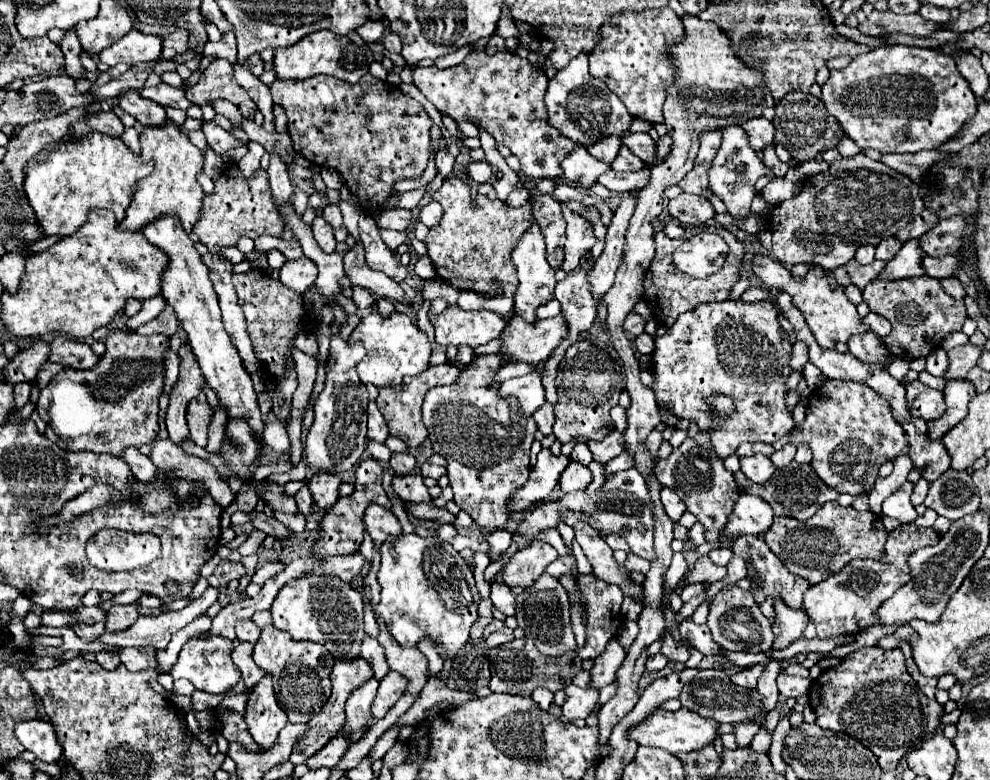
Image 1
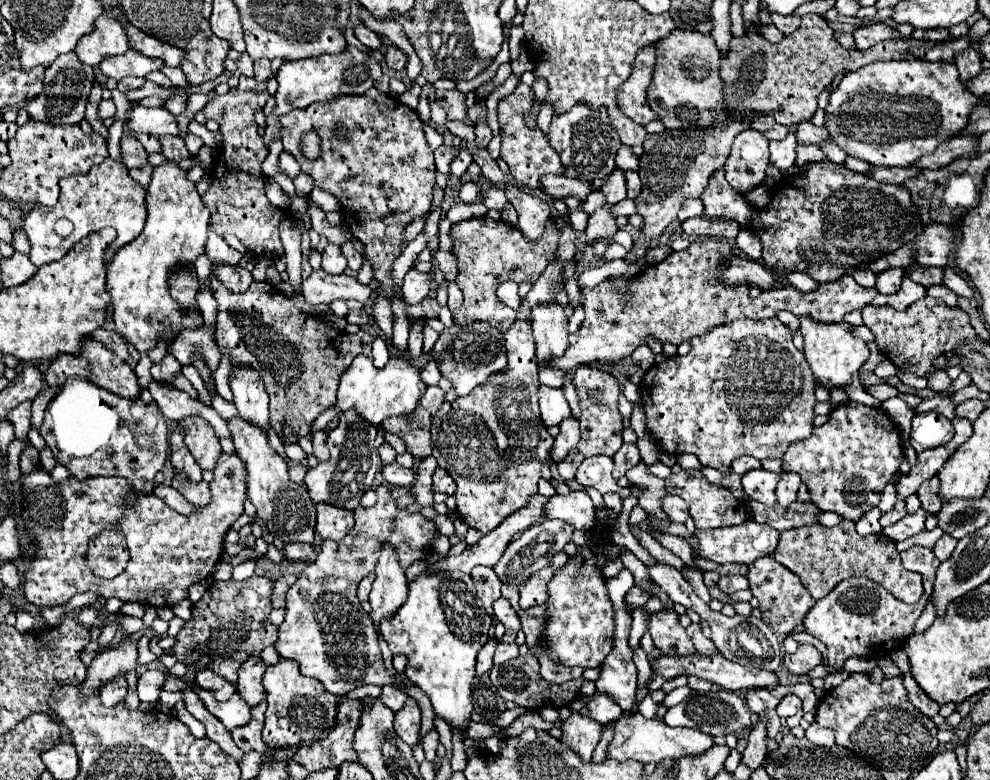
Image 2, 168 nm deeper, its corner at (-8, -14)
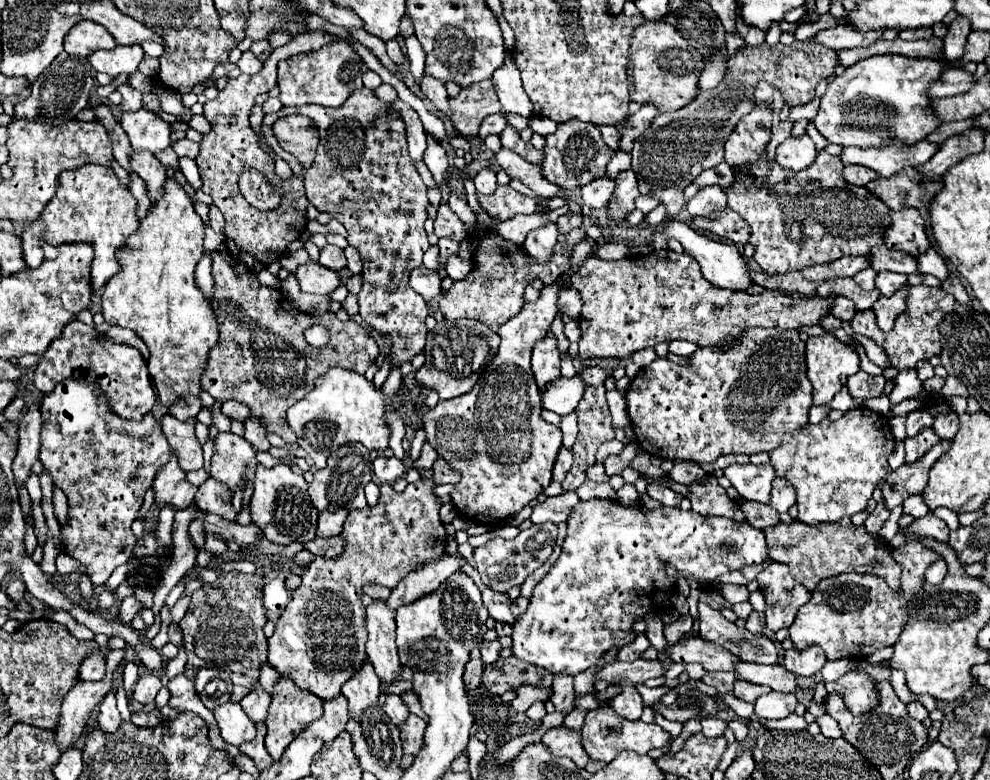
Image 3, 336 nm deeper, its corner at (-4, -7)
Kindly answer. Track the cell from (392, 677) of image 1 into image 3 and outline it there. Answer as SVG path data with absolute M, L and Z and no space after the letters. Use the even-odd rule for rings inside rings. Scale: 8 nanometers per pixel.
M409 715L407 723L401 727L401 743L403 743L403 753L417 757L419 751L423 749L423 735L425 735L425 721Z

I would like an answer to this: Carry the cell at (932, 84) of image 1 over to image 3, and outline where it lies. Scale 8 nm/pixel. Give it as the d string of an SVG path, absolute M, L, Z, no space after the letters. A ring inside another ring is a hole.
M875 55L847 67L837 75L813 119L817 131L835 145L879 145L885 139L915 143L935 131L937 121L931 117L927 89L939 79L943 63L935 59L905 59L899 55Z

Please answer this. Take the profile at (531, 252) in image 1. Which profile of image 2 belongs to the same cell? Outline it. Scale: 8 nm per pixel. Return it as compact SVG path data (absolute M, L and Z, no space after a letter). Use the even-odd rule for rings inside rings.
M557 300L537 304L531 310L531 330L537 344L537 360L559 356L567 348L567 314Z

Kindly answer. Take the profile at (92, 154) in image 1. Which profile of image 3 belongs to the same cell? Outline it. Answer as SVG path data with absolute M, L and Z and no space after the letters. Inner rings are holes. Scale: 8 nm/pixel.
M83 165L83 169L65 171L59 177L57 195L43 209L39 221L35 225L25 225L21 235L23 261L29 269L37 269L43 263L43 243L47 245L63 245L63 243L89 243L93 247L93 263L91 263L91 289L97 293L105 287L105 283L121 271L117 251L127 247L129 235L139 229L139 221L135 217L137 201L131 197L129 189L125 189L115 177L113 169L101 165Z

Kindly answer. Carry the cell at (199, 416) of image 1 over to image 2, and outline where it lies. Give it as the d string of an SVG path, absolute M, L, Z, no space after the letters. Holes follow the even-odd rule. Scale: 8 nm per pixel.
M187 416L179 422L187 426L185 444L189 452L195 456L195 460L199 462L203 470L213 470L221 456L221 446L219 446L219 438L215 436L211 424L203 420L201 416Z

